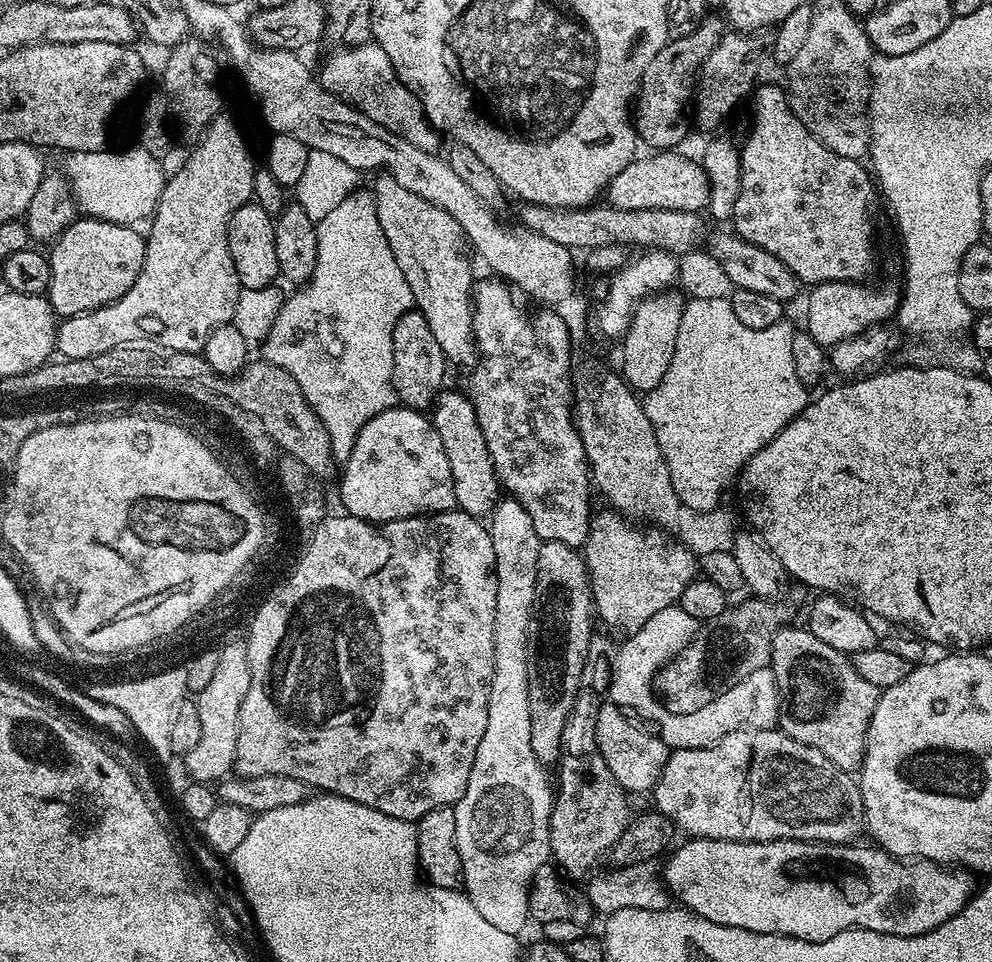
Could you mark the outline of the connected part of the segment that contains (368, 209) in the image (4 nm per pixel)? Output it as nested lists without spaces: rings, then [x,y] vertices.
[[[357,190],[357,191],[355,191],[355,192],[352,192],[352,193],[351,193],[351,194],[349,194],[349,195],[348,195],[348,196],[347,196],[347,197],[346,197],[346,198],[342,198],[342,202],[338,202],[338,206],[334,206],[334,210],[330,210],[330,214],[326,214],[326,218],[322,218],[322,219],[321,219],[321,220],[320,220],[320,221],[319,221],[319,222],[318,222],[318,223],[317,223],[317,225],[316,225],[316,233],[317,233],[317,234],[318,234],[318,262],[317,262],[317,263],[316,263],[316,265],[315,265],[315,266],[314,266],[314,270],[313,270],[313,271],[312,271],[312,273],[311,273],[311,274],[310,274],[310,279],[309,279],[309,280],[308,280],[308,281],[307,281],[307,283],[305,283],[305,284],[304,284],[304,285],[303,285],[303,287],[301,287],[301,288],[300,288],[300,289],[299,289],[299,290],[296,290],[296,291],[300,291],[300,290],[301,290],[301,292],[296,292],[296,293],[294,293],[294,294],[293,294],[293,296],[291,296],[291,295],[289,295],[289,296],[288,296],[288,297],[287,297],[287,299],[285,299],[285,302],[284,302],[284,304],[283,304],[283,305],[282,305],[282,306],[281,306],[281,309],[280,309],[280,310],[278,310],[278,314],[277,314],[277,317],[276,317],[276,318],[274,318],[274,324],[273,324],[273,328],[272,328],[272,329],[271,329],[271,330],[270,330],[270,332],[269,332],[269,336],[268,336],[268,337],[266,337],[266,338],[265,338],[265,340],[264,340],[264,343],[263,343],[263,345],[262,345],[262,356],[263,356],[263,359],[266,359],[266,360],[269,360],[269,361],[270,361],[270,362],[271,362],[271,364],[273,364],[273,365],[274,365],[274,366],[282,366],[282,367],[283,367],[283,368],[284,368],[284,369],[286,369],[286,370],[287,370],[287,372],[289,372],[289,374],[290,374],[290,375],[291,375],[291,376],[292,376],[292,377],[293,377],[293,378],[294,378],[294,382],[298,382],[298,386],[299,386],[299,387],[300,387],[300,389],[301,389],[301,390],[302,390],[302,394],[303,394],[303,395],[304,395],[304,397],[305,397],[305,398],[306,398],[306,402],[310,402],[310,403],[311,403],[311,404],[312,404],[312,406],[313,406],[313,408],[315,408],[315,409],[316,409],[316,413],[317,413],[317,414],[318,414],[318,418],[319,418],[319,419],[320,419],[320,421],[321,421],[321,422],[322,422],[322,426],[326,426],[326,430],[327,430],[327,431],[328,431],[328,433],[329,433],[329,434],[330,434],[330,446],[331,446],[331,447],[332,447],[332,459],[333,459],[333,460],[335,460],[335,461],[337,461],[337,462],[343,462],[343,461],[346,461],[346,460],[348,460],[348,459],[349,459],[349,458],[350,458],[350,454],[351,454],[351,453],[352,453],[352,451],[353,451],[353,450],[354,450],[354,442],[355,442],[355,441],[356,441],[356,439],[357,439],[357,438],[358,438],[358,434],[359,434],[359,433],[360,433],[360,431],[361,431],[361,430],[362,430],[362,426],[363,426],[363,425],[364,425],[364,424],[365,424],[365,423],[366,423],[366,422],[370,422],[370,418],[374,418],[374,417],[375,417],[375,416],[377,416],[377,415],[378,415],[378,414],[382,414],[382,413],[383,413],[383,412],[384,412],[384,411],[386,411],[386,410],[387,410],[387,408],[394,408],[394,407],[397,407],[397,404],[398,404],[398,401],[397,401],[397,399],[396,399],[396,391],[395,391],[395,390],[394,390],[394,386],[393,386],[393,385],[392,385],[392,371],[393,371],[393,370],[394,370],[394,342],[393,342],[393,341],[392,341],[392,335],[393,335],[393,334],[394,334],[394,326],[395,326],[395,325],[396,325],[396,323],[397,323],[397,322],[398,322],[398,318],[402,318],[402,314],[406,314],[406,313],[407,313],[407,312],[408,312],[408,311],[409,311],[409,310],[410,310],[410,309],[411,309],[411,308],[412,308],[412,307],[413,307],[413,303],[412,303],[412,295],[411,295],[411,294],[410,294],[410,285],[408,285],[408,284],[407,284],[407,282],[406,282],[406,278],[402,278],[402,270],[398,270],[398,262],[394,262],[394,254],[393,254],[393,253],[392,253],[392,251],[391,251],[391,250],[390,250],[390,242],[386,242],[386,234],[382,234],[382,226],[381,226],[381,225],[380,225],[380,223],[379,223],[379,222],[378,222],[378,210],[377,210],[377,209],[376,209],[376,198],[375,198],[375,196],[373,196],[373,195],[372,195],[372,193],[371,193],[371,191],[368,191],[368,190],[364,190],[364,192],[363,192],[363,190]]]

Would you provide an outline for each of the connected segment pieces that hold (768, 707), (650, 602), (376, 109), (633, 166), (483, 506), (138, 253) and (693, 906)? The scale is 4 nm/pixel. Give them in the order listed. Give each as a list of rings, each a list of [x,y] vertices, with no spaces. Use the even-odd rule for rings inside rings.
[[[771,667],[755,669],[749,676],[737,679],[735,683],[727,685],[719,696],[704,707],[704,716],[686,716],[675,712],[673,716],[662,716],[656,724],[661,740],[671,749],[677,748],[706,748],[709,744],[716,744],[730,733],[745,728],[777,727],[779,718],[780,694],[779,686],[775,682],[775,674]]]
[[[615,510],[607,511],[597,511],[588,526],[588,540],[582,549],[584,565],[588,567],[591,597],[598,620],[612,628],[631,629],[679,601],[682,590],[686,590],[688,583],[697,579],[698,556],[693,549],[680,542],[673,542],[667,548],[662,537],[642,532],[638,529],[641,527],[633,526]]]
[[[375,42],[367,44],[353,44],[340,46],[324,60],[324,65],[318,70],[318,83],[321,88],[336,95],[346,103],[352,104],[368,115],[378,126],[382,126],[390,134],[404,139],[412,146],[422,151],[435,153],[440,144],[441,133],[437,131],[424,108],[420,104],[420,97],[398,78],[392,68],[390,58],[382,46]],[[384,68],[388,72],[384,72]],[[440,135],[440,136],[439,136]]]
[[[660,150],[655,154],[648,154],[652,156],[641,155],[631,160],[626,170],[622,170],[609,182],[606,189],[607,203],[622,210],[669,208],[683,212],[700,212],[707,209],[711,186],[704,165],[697,161],[695,164],[690,157],[679,156],[680,154],[676,150]]]
[[[441,391],[436,397],[430,409],[430,419],[438,438],[442,438],[442,450],[446,450],[446,458],[450,461],[456,508],[471,516],[484,518],[501,499],[502,485],[496,478],[496,467],[492,464],[488,443],[476,420],[476,408],[471,399],[465,393],[463,396],[460,392],[448,391]]]
[[[76,218],[68,228],[64,229],[51,245],[52,252],[48,256],[52,277],[46,293],[46,299],[52,303],[57,317],[80,316],[84,312],[92,312],[107,304],[113,304],[140,277],[144,268],[145,237],[136,233],[135,227],[127,224],[112,224],[108,220],[95,218]]]
[[[692,838],[687,841],[668,860],[668,865],[662,868],[662,880],[670,893],[671,899],[677,905],[683,906],[696,913],[697,916],[706,918],[715,924],[729,924],[742,930],[761,932],[771,936],[791,936],[793,940],[807,940],[819,942],[829,940],[838,934],[842,934],[848,928],[865,928],[881,932],[887,936],[921,936],[932,932],[938,926],[942,926],[954,914],[958,914],[966,907],[974,888],[968,885],[968,880],[960,870],[953,870],[943,864],[935,864],[933,860],[916,860],[909,862],[904,858],[889,856],[883,848],[871,846],[872,848],[856,848],[852,844],[821,844],[806,840],[767,840],[764,844],[753,844],[739,840],[701,840]]]

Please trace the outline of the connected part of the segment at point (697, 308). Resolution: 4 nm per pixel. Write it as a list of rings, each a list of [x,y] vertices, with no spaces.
[[[698,298],[689,299],[684,306],[684,313],[678,326],[678,342],[674,342],[674,358],[670,358],[670,366],[666,366],[666,372],[651,392],[643,397],[642,403],[646,418],[650,420],[650,426],[654,428],[654,434],[658,438],[658,446],[662,450],[662,458],[666,458],[670,466],[670,482],[674,482],[674,490],[678,494],[681,505],[698,512],[710,512],[718,508],[721,503],[720,495],[728,484],[732,475],[739,473],[747,465],[748,459],[758,450],[765,448],[788,424],[793,423],[796,417],[803,412],[810,402],[809,389],[804,387],[794,370],[793,355],[791,353],[791,338],[794,333],[793,326],[788,322],[781,322],[774,326],[766,326],[766,330],[750,330],[750,326],[742,326],[734,315],[731,299],[722,298]]]

